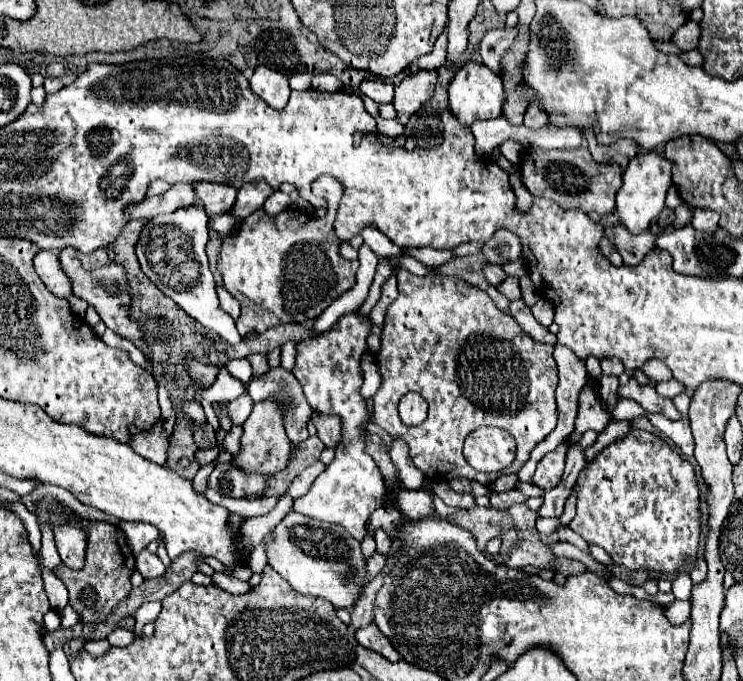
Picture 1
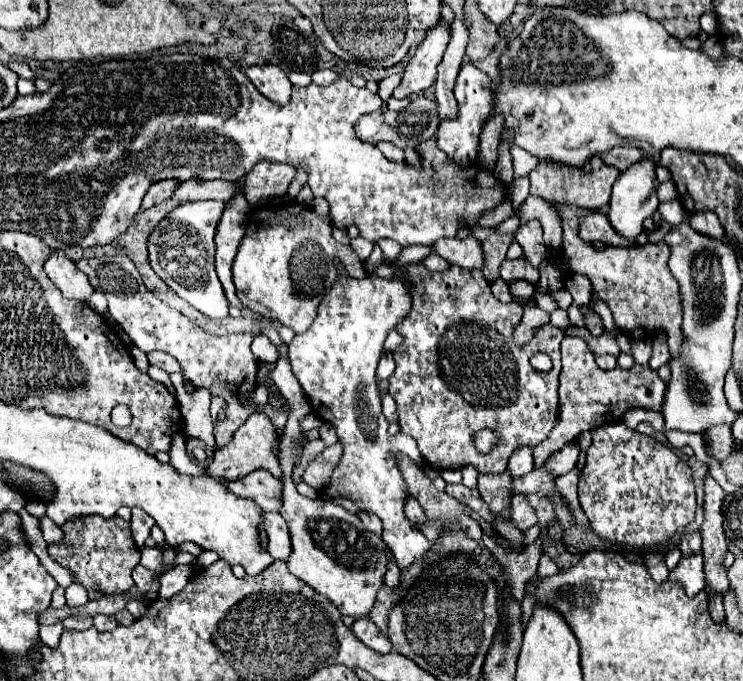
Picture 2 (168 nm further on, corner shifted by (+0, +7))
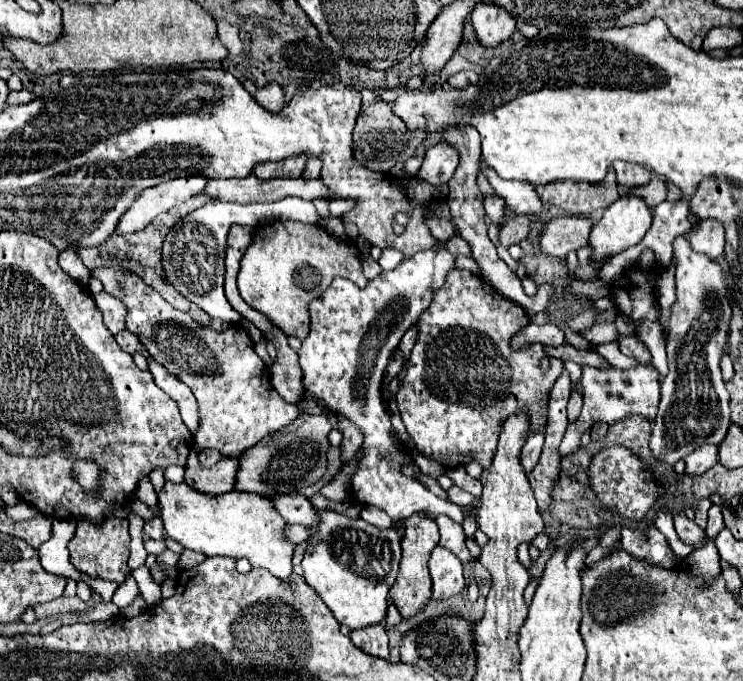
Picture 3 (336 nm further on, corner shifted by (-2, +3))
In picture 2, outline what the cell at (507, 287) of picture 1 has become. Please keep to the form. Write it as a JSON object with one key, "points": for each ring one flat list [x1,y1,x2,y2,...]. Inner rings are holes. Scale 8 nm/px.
{"points":[[519,279,519,281,511,281,509,287,511,287,511,293,513,293,513,295,523,297,523,299,533,297,533,293,535,293,535,285,529,283,529,281,521,281,521,279]]}

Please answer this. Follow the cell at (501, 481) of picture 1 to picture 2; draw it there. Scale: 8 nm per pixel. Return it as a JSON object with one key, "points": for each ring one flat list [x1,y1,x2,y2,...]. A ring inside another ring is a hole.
{"points":[[519,447,517,451,513,451,507,469,513,477,521,477,521,475,527,475,529,471,533,471,533,449]]}

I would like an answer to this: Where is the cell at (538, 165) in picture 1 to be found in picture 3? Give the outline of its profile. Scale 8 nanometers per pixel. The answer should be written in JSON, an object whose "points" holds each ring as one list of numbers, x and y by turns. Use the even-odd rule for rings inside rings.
{"points":[[611,171,601,183,587,181,551,181,539,189,539,197,547,205,555,205,569,215,589,215,595,209,607,209,619,199,615,173]]}

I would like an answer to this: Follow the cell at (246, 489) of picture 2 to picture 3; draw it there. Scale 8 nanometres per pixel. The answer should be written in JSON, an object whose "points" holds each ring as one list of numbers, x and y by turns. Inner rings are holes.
{"points":[[285,493,285,495,273,495,271,503,275,511,287,519,287,523,299,523,303,527,309,527,315,523,315,507,305,499,303,495,297,493]]}

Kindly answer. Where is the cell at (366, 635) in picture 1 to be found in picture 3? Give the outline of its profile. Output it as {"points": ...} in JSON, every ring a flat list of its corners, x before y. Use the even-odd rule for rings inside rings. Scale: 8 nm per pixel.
{"points":[[381,623,371,625,371,627,363,627,359,631,351,631,349,637,365,653,375,655,375,657,381,657,381,659,387,659,389,657,387,633,385,633,385,627]]}

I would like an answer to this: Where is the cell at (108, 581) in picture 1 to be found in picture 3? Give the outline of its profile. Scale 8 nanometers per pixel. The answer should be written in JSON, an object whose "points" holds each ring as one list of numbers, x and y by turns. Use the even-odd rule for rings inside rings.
{"points":[[107,517,101,523,95,523,91,519,79,519,77,529,73,539,69,541,69,553,71,553,71,563,75,569,79,569,83,575,91,579,105,579,113,581,117,585,125,583,129,577,129,521,127,519,115,519]]}

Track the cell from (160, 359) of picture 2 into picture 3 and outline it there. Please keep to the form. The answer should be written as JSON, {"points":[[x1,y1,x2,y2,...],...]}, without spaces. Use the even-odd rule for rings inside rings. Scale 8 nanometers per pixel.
{"points":[[125,329,125,331,121,331,121,333,117,333,117,335,115,335,115,339,117,339,117,343,119,343,119,345,129,353,129,355,133,355,133,353,141,353,141,355,149,357,149,355,147,355,145,345,141,345,141,343,139,343,139,339,137,339,133,333,129,333,127,329]]}

